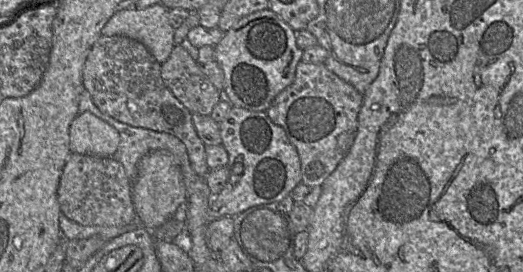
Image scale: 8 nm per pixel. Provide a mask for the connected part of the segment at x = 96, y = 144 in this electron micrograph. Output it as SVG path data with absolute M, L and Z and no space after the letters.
M89 111L73 119L69 136L71 152L96 157L113 157L121 141L117 129Z

